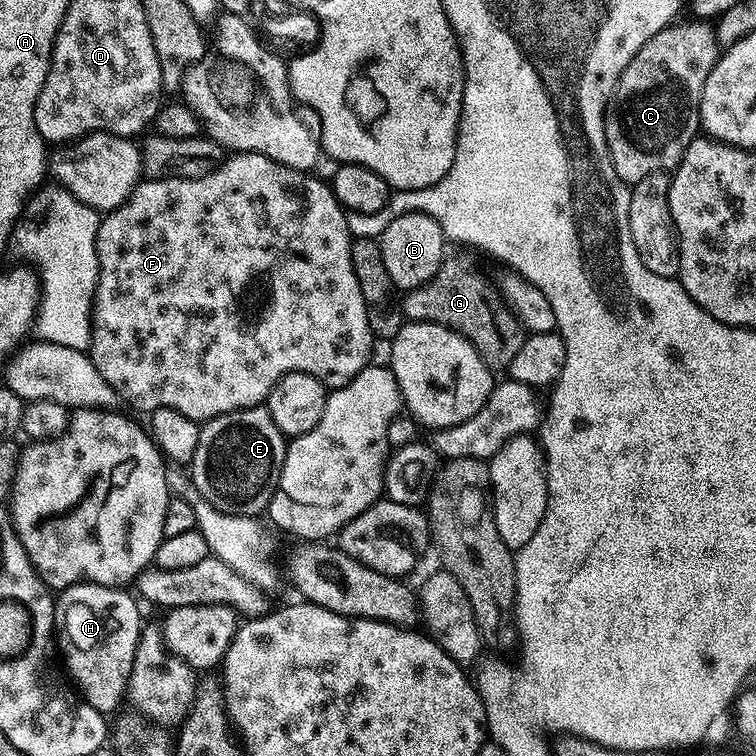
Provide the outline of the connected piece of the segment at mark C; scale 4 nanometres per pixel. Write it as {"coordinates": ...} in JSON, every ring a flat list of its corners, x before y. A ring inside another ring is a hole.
{"coordinates":[[688,18,685,24,680,23,673,22,658,30,634,54,614,94,614,104,620,113,612,110,605,117,612,161,629,186,642,182,646,174,675,169,684,157,686,146,701,131,700,95,722,48,716,42,716,29,711,23,700,18]]}

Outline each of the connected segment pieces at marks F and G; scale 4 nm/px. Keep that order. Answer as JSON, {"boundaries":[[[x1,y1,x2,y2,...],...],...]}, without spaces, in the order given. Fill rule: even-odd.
{"boundaries":[[[238,152,229,157,212,172,194,178,167,176,161,180,141,179,134,191,100,222,96,235,100,273,96,297,92,300,90,357,117,397,144,414,169,408,197,422,213,420,215,416,239,408,263,405,276,381,291,372,310,374,322,381,328,390,347,388,349,382,373,359,374,337,368,321,368,304,362,298,362,290,358,286,358,278,354,278,354,266,350,262,354,237,348,230,349,217,340,207,331,187,325,181,323,184,316,174,287,168,257,152]],[[452,258,445,259,428,284,413,288,402,300,405,317,412,322,441,324,466,338,478,350,478,354,493,370,506,370,514,362,514,354,522,350,526,335,523,324,517,320,500,295,497,285,492,284,468,264,459,264]]]}

